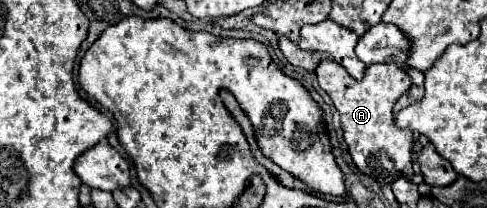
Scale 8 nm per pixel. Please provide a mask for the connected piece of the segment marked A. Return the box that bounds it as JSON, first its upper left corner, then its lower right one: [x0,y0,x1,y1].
[315,61,415,185]

